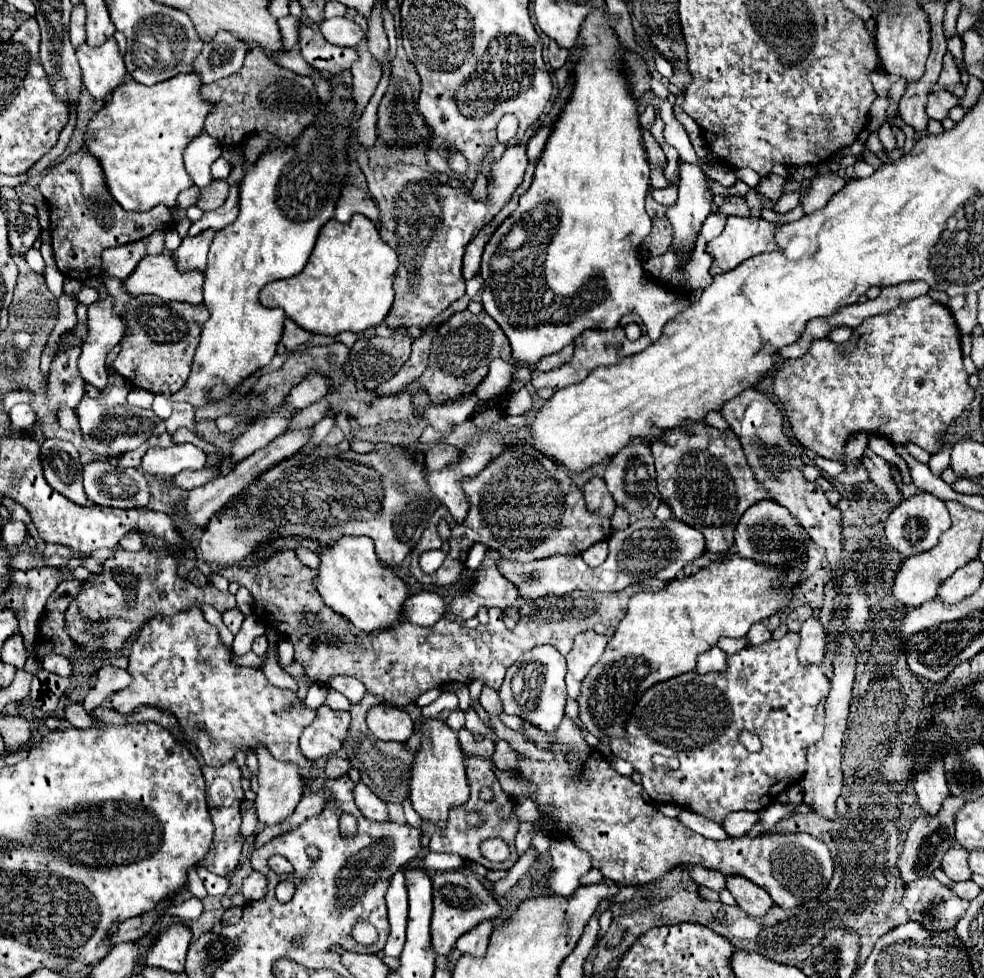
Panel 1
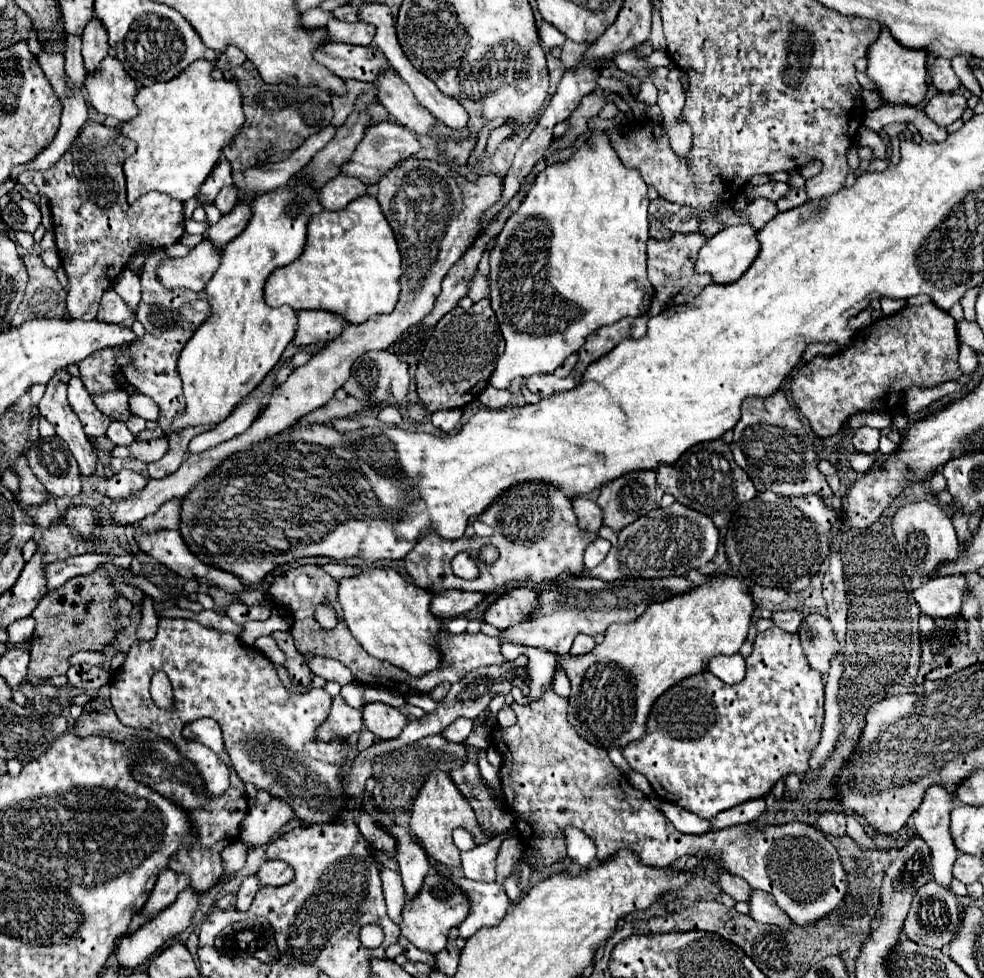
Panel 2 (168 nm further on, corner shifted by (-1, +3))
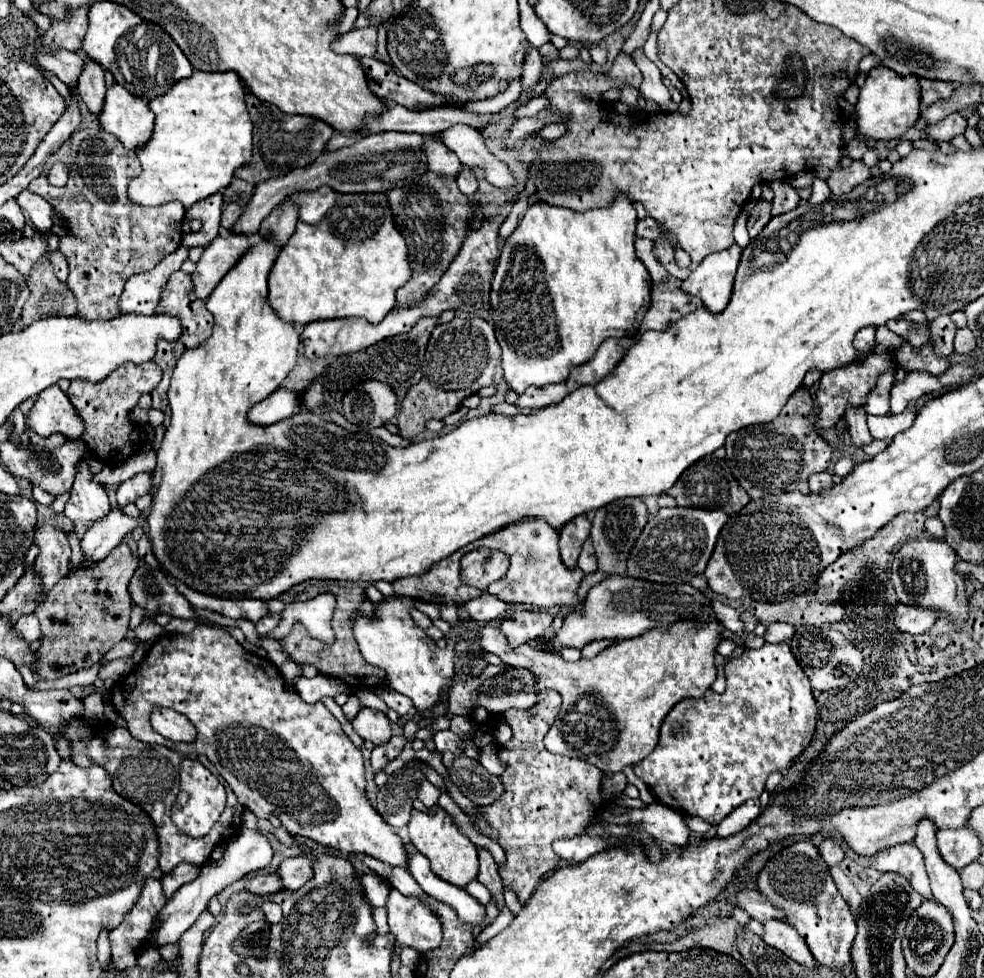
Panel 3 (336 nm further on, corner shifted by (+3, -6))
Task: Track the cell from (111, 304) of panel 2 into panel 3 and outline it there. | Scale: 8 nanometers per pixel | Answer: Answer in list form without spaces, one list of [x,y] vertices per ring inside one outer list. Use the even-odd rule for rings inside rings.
[[[179,247],[177,251],[167,255],[153,271],[131,275],[119,299],[119,313],[153,315],[161,297],[161,287],[165,285],[165,281],[173,271],[181,269],[181,263],[187,257],[189,257],[189,247]]]

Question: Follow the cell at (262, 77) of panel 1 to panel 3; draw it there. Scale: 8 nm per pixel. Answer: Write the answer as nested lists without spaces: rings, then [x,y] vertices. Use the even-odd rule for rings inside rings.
[[[245,91],[245,103],[251,115],[251,121],[255,125],[253,131],[253,161],[249,165],[243,165],[235,171],[235,177],[247,181],[247,183],[261,183],[273,177],[283,177],[285,173],[305,167],[313,163],[319,153],[325,147],[325,141],[329,141],[333,127],[321,119],[307,117],[307,115],[285,115],[279,107],[273,103],[259,101],[255,95]]]

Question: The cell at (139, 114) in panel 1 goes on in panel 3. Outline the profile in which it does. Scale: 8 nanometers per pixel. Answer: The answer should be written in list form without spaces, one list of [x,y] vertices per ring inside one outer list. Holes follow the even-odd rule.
[[[195,71],[191,77],[187,79],[181,79],[177,81],[165,95],[159,95],[155,99],[149,101],[149,109],[155,113],[155,129],[153,129],[153,135],[151,139],[143,145],[143,147],[137,147],[135,153],[141,161],[141,173],[137,177],[133,177],[129,181],[129,201],[135,203],[135,205],[161,205],[165,201],[181,201],[187,207],[191,207],[193,203],[209,197],[211,193],[217,193],[221,189],[225,189],[229,183],[231,183],[231,177],[233,177],[233,171],[245,163],[251,161],[251,131],[253,131],[253,123],[249,119],[249,113],[247,113],[247,107],[245,107],[245,101],[243,101],[243,81],[237,73],[233,71],[225,71],[225,73],[205,73],[205,71]]]

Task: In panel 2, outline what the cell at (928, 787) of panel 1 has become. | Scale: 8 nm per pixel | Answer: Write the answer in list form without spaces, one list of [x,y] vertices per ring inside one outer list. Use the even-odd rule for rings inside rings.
[[[931,786],[925,794],[925,800],[921,804],[921,808],[913,814],[913,824],[915,824],[915,832],[917,836],[921,836],[925,840],[925,844],[929,844],[929,850],[931,850],[931,874],[933,874],[933,880],[937,880],[937,884],[941,884],[943,888],[951,888],[951,880],[953,880],[953,874],[951,874],[951,868],[953,868],[953,862],[957,860],[957,848],[951,840],[951,834],[949,834],[949,812],[955,808],[955,798],[941,786]]]

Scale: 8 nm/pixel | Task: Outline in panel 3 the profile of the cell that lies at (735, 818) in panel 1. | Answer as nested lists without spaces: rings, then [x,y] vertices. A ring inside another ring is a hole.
[[[747,801],[745,805],[741,805],[733,813],[729,813],[729,817],[725,817],[725,821],[721,821],[717,825],[717,835],[719,837],[735,835],[735,833],[743,831],[745,827],[749,827],[759,815],[761,815],[759,801]]]

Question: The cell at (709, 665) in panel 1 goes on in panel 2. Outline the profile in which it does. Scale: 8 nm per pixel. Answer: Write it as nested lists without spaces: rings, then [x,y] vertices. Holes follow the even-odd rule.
[[[741,654],[715,656],[709,662],[709,672],[721,678],[725,684],[737,684],[745,678],[745,660]]]

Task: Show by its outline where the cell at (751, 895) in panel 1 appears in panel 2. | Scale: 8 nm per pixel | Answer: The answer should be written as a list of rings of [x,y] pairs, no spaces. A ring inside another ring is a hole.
[[[753,890],[749,906],[751,906],[751,918],[755,922],[773,924],[773,926],[779,926],[779,928],[791,928],[793,926],[791,918],[775,904],[773,896],[769,896],[767,892]]]

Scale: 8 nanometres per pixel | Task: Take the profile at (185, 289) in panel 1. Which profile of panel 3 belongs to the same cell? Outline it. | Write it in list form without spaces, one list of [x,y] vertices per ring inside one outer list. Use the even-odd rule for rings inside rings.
[[[229,235],[229,237],[215,237],[213,243],[207,245],[201,259],[197,261],[197,271],[193,277],[193,291],[197,299],[207,299],[213,287],[223,279],[223,275],[235,265],[235,261],[249,249],[247,237]]]

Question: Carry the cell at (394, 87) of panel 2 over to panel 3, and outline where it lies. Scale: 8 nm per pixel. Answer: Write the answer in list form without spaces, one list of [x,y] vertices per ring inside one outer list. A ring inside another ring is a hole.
[[[425,135],[421,149],[425,149],[427,165],[431,171],[449,173],[449,175],[457,175],[461,171],[461,161],[457,159],[457,155],[449,147],[445,147],[437,139],[437,135]]]

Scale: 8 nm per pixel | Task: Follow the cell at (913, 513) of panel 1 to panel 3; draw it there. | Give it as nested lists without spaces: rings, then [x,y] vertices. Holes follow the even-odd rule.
[[[909,539],[905,541],[899,551],[895,553],[895,559],[891,563],[891,581],[897,593],[897,599],[901,603],[941,609],[943,613],[949,613],[955,621],[967,619],[967,589],[963,575],[955,571],[957,553],[953,553],[951,545],[945,539]]]

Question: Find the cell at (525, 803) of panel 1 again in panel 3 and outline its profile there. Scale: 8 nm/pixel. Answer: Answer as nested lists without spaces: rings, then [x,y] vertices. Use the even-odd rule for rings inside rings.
[[[437,807],[435,811],[425,811],[425,813],[413,811],[407,827],[409,827],[411,843],[419,853],[423,853],[431,861],[431,869],[435,875],[459,887],[465,887],[469,881],[477,877],[477,869],[479,869],[477,847],[459,831],[459,827],[453,823],[451,815],[445,809]]]

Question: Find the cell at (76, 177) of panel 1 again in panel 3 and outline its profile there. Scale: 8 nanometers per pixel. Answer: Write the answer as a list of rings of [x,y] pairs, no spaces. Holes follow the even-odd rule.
[[[101,127],[79,129],[53,157],[49,157],[45,171],[27,187],[31,193],[37,193],[51,203],[67,229],[65,235],[59,237],[59,251],[69,263],[67,287],[77,299],[77,319],[113,319],[125,281],[135,273],[153,269],[165,255],[181,245],[181,225],[185,215],[181,203],[171,201],[157,207],[129,203],[127,181],[139,171],[141,165],[137,155],[125,149],[117,137],[105,133]],[[57,161],[69,167],[69,181],[65,187],[53,187],[47,181],[49,169]]]

